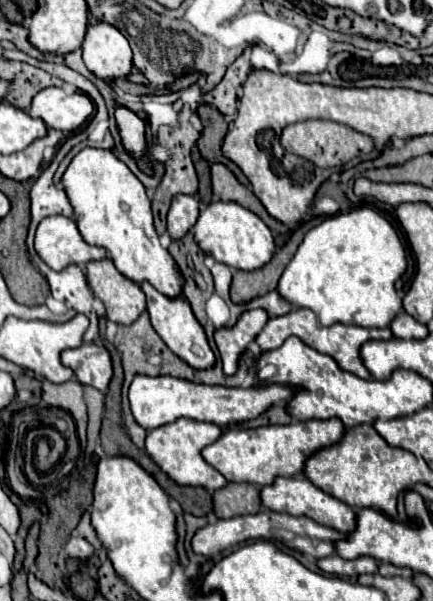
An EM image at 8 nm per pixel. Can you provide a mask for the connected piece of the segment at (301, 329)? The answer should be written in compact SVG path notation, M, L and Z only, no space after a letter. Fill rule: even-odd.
M295 309L295 311L287 313L287 315L269 319L267 325L265 325L263 331L257 335L255 341L259 343L259 347L261 347L263 351L271 351L271 349L281 347L283 341L285 341L287 337L291 337L291 335L299 337L305 345L309 345L309 347L313 347L313 349L317 349L317 351L321 351L321 353L331 355L331 357L341 365L341 369L345 369L345 371L349 371L349 373L353 373L353 375L357 375L357 377L361 377L361 379L371 379L371 373L369 373L369 369L363 365L363 359L361 359L361 355L359 355L361 345L367 343L367 341L371 341L371 339L391 339L391 337L393 337L391 329L365 329L365 327L343 325L343 323L335 323L335 325L331 325L331 327L323 327L323 325L319 325L317 315L315 315L311 309Z

